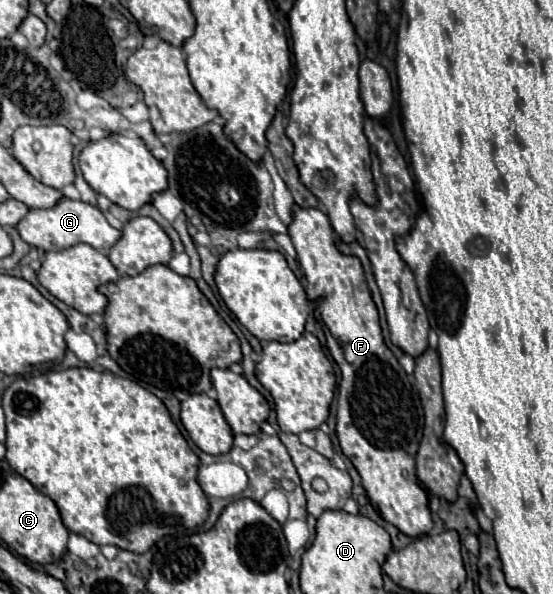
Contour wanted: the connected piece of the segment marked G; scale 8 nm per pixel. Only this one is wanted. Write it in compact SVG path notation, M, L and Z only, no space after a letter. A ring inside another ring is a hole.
M60 198L56 206L52 208L32 208L28 210L26 218L22 218L22 222L18 222L16 230L20 232L20 238L24 242L28 242L30 246L36 246L40 250L62 250L74 244L90 244L94 248L110 248L118 238L120 238L120 230L112 228L104 214L92 206L86 204L82 200L70 200L70 198Z

